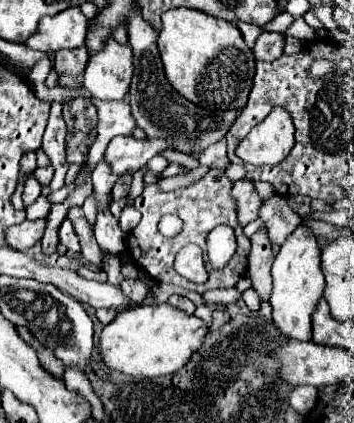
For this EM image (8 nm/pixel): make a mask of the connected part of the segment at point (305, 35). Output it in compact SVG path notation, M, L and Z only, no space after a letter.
M298 17L298 19L294 19L294 23L286 29L286 31L282 31L286 37L296 37L296 39L300 39L300 41L314 41L314 29L310 27L310 25L306 25L306 21L302 19L302 17Z

